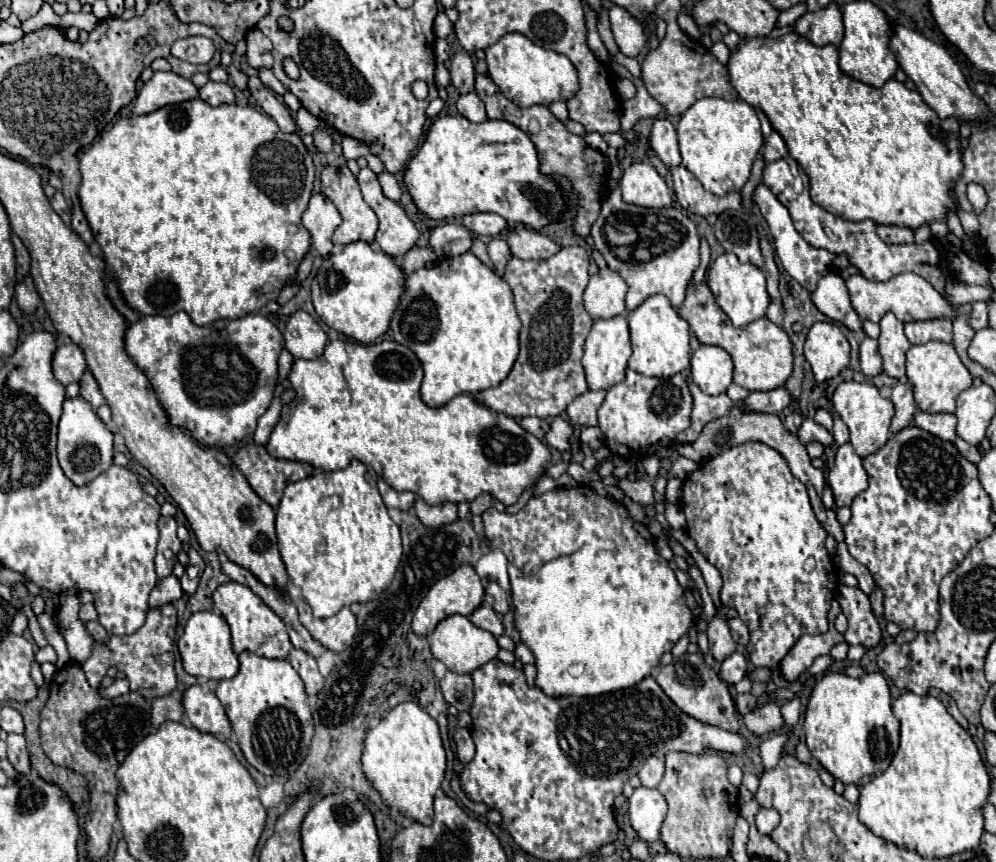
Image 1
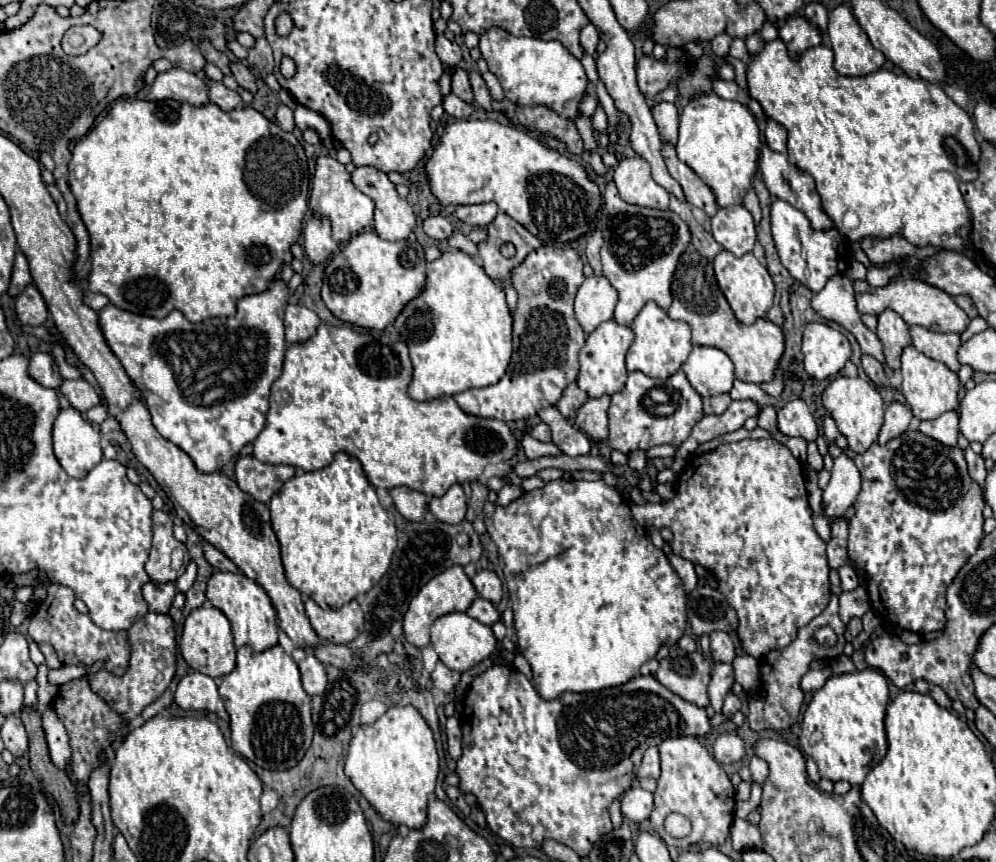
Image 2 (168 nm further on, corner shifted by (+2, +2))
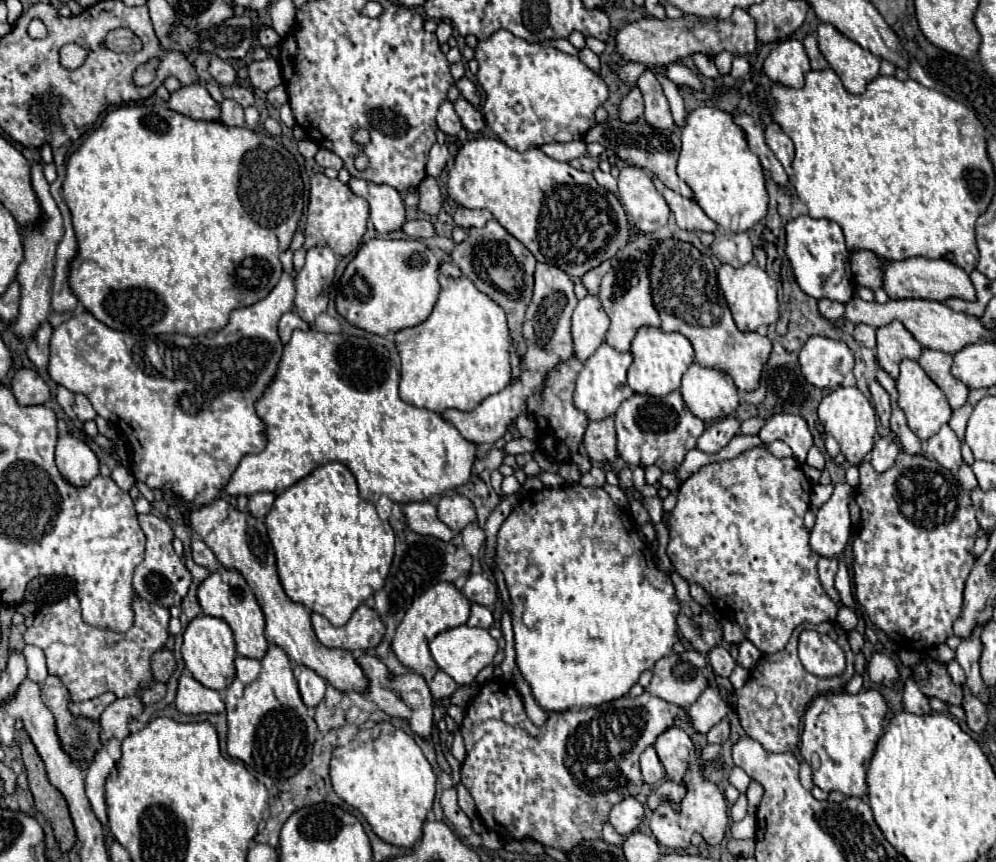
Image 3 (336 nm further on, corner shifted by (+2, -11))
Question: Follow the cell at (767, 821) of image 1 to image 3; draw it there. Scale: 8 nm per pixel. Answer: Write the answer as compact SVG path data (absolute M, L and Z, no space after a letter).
M746 815L742 821L732 825L732 837L734 839L754 839L756 835L756 819L752 815Z

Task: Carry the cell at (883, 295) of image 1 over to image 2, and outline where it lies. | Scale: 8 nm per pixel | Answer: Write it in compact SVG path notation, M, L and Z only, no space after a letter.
M900 278L888 286L882 286L882 288L872 288L868 282L854 282L854 290L856 290L856 304L858 304L860 314L878 316L882 310L886 310L890 306L892 310L896 310L904 318L904 322L908 326L922 326L932 332L946 332L946 334L948 332L962 334L970 324L970 318L952 300L950 294L946 294L944 290L938 290L918 278Z

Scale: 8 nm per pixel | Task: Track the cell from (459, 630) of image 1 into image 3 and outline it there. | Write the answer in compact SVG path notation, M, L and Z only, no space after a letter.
M460 625L454 629L446 629L440 635L436 635L436 639L430 643L430 653L436 661L436 665L446 671L458 685L470 685L476 681L476 675L492 663L492 657L498 651L498 643L496 639L480 627L468 627L468 625Z

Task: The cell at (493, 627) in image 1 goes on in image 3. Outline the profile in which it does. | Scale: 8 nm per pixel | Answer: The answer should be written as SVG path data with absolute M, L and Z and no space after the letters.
M472 605L472 613L470 613L470 619L468 619L468 627L482 627L482 629L490 629L494 623L494 617L490 613L488 607L482 607L482 605Z

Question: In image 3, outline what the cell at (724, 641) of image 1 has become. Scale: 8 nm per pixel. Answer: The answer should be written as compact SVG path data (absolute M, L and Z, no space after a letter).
M716 645L716 647L708 653L708 661L710 661L714 673L716 673L716 675L722 675L722 677L730 677L732 669L736 667L736 665L734 665L734 659L732 659L732 655L730 655L730 651L728 651L726 645Z

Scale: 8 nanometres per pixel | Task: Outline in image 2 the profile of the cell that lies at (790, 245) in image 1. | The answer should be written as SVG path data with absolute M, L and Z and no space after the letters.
M774 198L772 202L772 236L782 264L790 270L790 274L798 282L808 286L812 292L822 290L832 276L844 274L848 268L848 260L846 260L848 244L840 236L840 232L836 228L814 230L804 212L792 208L788 202L778 198Z

